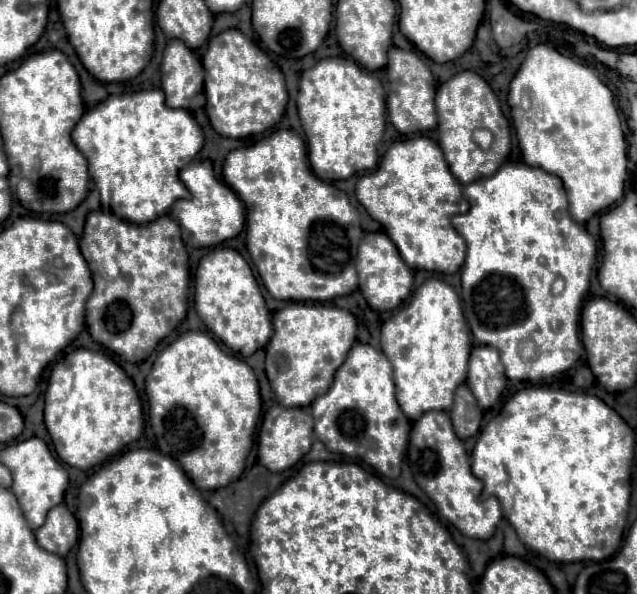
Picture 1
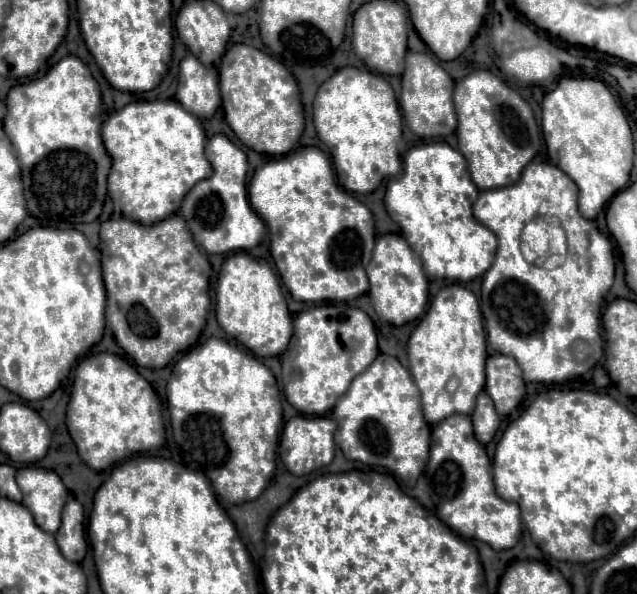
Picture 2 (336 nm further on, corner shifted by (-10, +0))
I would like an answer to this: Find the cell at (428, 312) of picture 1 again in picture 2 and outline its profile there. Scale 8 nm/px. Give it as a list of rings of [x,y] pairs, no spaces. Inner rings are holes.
[[[461,285],[443,287],[425,317],[413,329],[407,343],[407,355],[411,375],[421,391],[423,415],[427,423],[439,423],[453,413],[471,415],[475,399],[485,387],[487,359],[483,315],[473,291]],[[451,383],[455,383],[455,389],[451,389]]]

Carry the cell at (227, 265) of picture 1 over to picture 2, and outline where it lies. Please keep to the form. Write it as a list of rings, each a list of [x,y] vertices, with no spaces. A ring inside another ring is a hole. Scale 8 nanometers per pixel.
[[[249,253],[229,255],[217,281],[217,323],[257,357],[281,355],[291,339],[293,323],[277,275]]]

